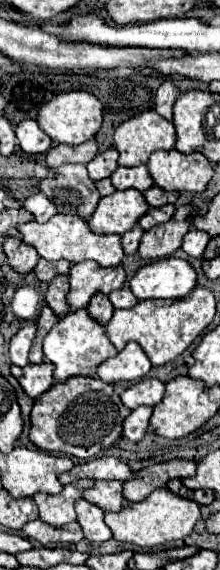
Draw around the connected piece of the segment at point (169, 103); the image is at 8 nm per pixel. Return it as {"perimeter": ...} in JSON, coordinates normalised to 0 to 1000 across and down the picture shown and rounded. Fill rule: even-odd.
{"perimeter":[[[750,142],[723,156],[714,156],[714,174],[705,174],[705,195],[777,212],[786,209],[786,184],[795,184],[795,174],[814,167],[814,156],[777,146],[777,142]]]}

